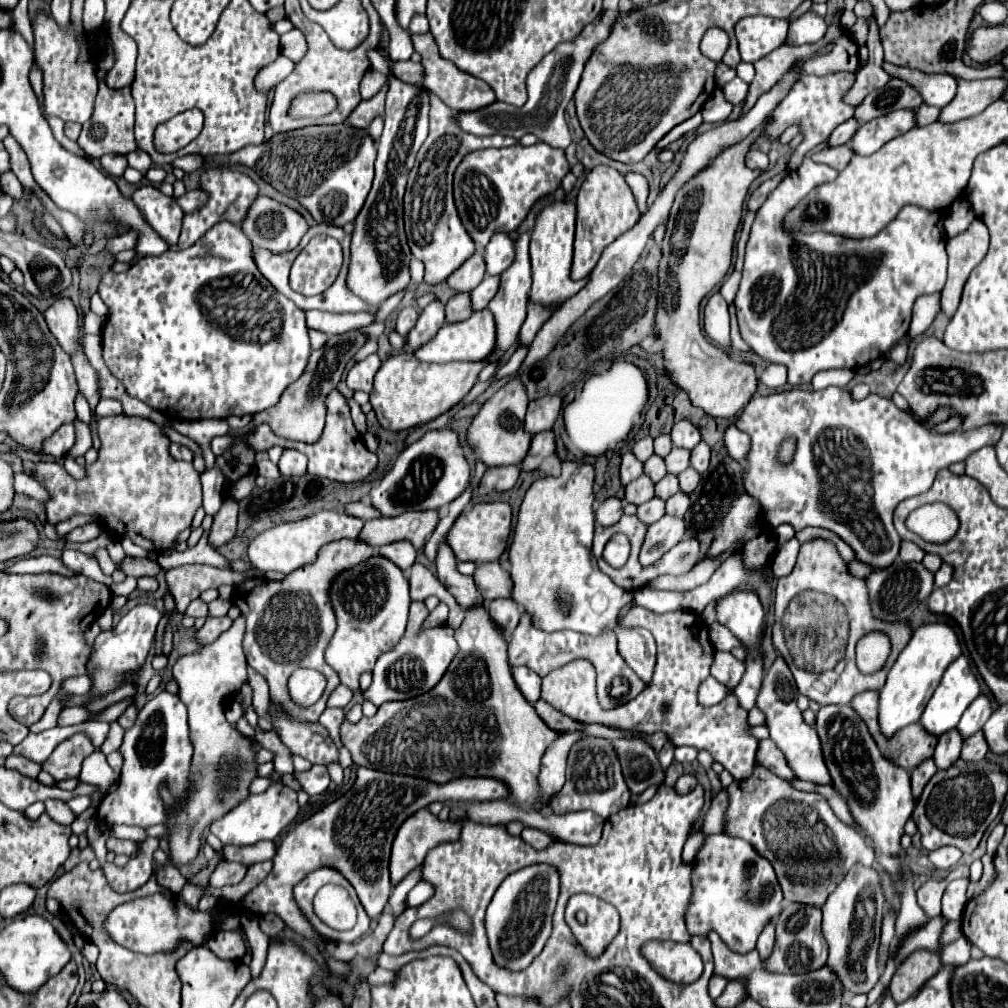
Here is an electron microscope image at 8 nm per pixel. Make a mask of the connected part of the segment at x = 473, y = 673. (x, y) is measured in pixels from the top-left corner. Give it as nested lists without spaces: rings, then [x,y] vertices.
[[[483,604],[467,608],[463,624],[455,630],[455,640],[459,644],[459,654],[453,658],[451,666],[433,690],[417,698],[385,702],[379,706],[373,718],[361,718],[357,724],[345,720],[341,724],[341,742],[351,752],[357,766],[391,774],[423,776],[439,784],[459,776],[493,776],[511,786],[511,796],[515,802],[527,802],[535,806],[539,802],[539,760],[557,732],[547,728],[533,706],[519,696],[519,690],[511,680],[503,628],[493,622]]]

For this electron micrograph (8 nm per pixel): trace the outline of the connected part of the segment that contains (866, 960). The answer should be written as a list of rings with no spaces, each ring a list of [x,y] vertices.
[[[853,864],[847,876],[839,882],[835,892],[823,904],[823,936],[829,944],[827,966],[843,980],[845,990],[851,994],[867,994],[879,980],[881,970],[877,966],[877,950],[881,936],[881,918],[885,908],[885,896],[881,890],[881,878],[875,868]]]

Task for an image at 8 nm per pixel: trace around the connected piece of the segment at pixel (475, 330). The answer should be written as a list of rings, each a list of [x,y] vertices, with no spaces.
[[[485,308],[475,312],[471,318],[463,322],[443,324],[441,330],[427,344],[417,348],[413,354],[421,362],[455,362],[455,360],[477,362],[477,360],[485,360],[493,352],[493,348],[495,348],[495,320],[491,312]]]

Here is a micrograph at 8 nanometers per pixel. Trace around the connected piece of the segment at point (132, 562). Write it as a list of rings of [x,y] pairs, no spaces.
[[[129,556],[123,560],[121,568],[123,568],[123,572],[127,576],[135,576],[135,578],[143,578],[143,576],[157,578],[163,572],[159,562],[155,562],[155,560],[149,560],[149,558],[129,558]]]

